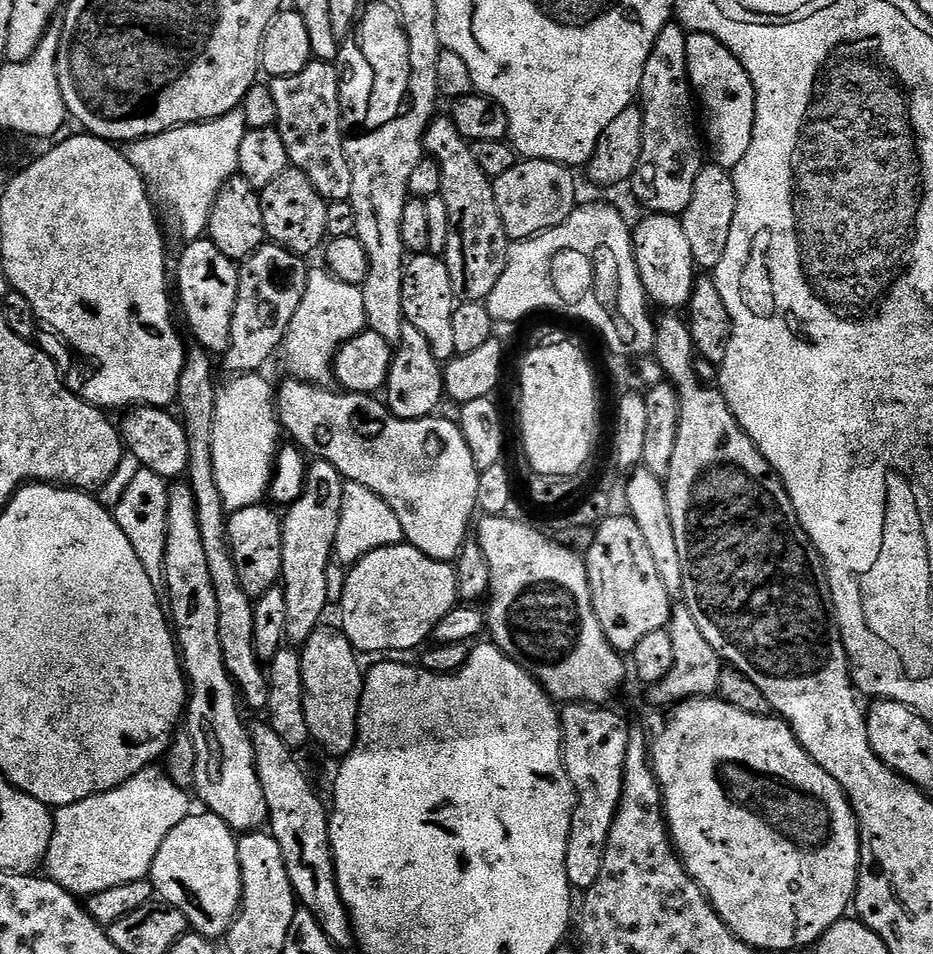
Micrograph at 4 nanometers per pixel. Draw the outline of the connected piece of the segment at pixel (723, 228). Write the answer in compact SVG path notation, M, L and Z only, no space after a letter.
M711 162L694 181L694 194L690 194L690 206L680 216L682 230L686 230L686 239L690 245L690 254L697 269L715 270L726 254L726 242L730 242L730 226L734 226L734 210L738 210L738 194L734 190L732 172L720 168Z

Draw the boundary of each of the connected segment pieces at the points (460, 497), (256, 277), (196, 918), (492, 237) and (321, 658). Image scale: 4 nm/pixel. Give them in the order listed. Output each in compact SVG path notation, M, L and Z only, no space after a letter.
M288 378L281 388L279 385L274 403L281 429L287 435L289 432L294 438L292 440L309 457L330 462L330 466L337 468L345 481L361 484L378 494L386 502L386 506L390 506L390 510L398 514L398 522L402 522L407 543L413 544L418 550L422 550L422 554L435 560L455 561L465 540L469 539L470 529L478 512L476 499L481 473L474 462L474 454L470 454L470 446L466 446L466 438L462 438L459 423L455 419L443 420L440 414L421 420L403 420L395 416L388 409L387 403L375 395L343 390L327 392L328 390L327 387L315 386L295 378Z
M266 242L239 265L238 302L230 330L232 345L222 353L228 374L256 374L272 355L281 351L284 336L292 327L298 302L306 294L310 271L305 257L286 250L281 244Z
M204 810L186 817L158 850L152 863L152 887L163 903L186 914L191 931L209 938L223 937L240 911L242 878L238 866L238 836L222 818Z
M437 115L428 123L424 135L424 151L440 168L442 186L439 196L446 202L446 214L450 214L450 234L442 257L444 265L450 270L450 286L454 286L457 301L487 301L494 286L498 286L498 278L502 278L502 270L506 270L510 247L508 235L502 226L502 214L498 214L498 202L494 202L492 180L486 174L482 174L478 162L474 162L471 143L465 140L458 126L454 126L451 115Z
M327 626L317 628L300 652L308 734L313 745L316 743L326 755L335 758L348 756L356 744L356 719L360 713L365 678L356 659L358 653L343 631L336 629L335 632Z

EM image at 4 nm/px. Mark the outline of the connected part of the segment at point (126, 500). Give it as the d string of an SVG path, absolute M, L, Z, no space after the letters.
M137 467L136 473L128 480L120 501L114 507L114 515L118 526L122 526L122 534L134 546L134 554L142 562L150 582L154 582L154 590L160 597L168 595L166 574L166 542L167 542L167 518L166 510L170 510L169 481L163 480L154 470L146 470Z

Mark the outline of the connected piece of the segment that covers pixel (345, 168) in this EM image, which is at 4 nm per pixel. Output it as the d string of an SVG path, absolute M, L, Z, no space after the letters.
M313 59L306 70L275 77L270 84L278 106L275 128L282 134L288 163L302 170L302 174L310 178L314 190L318 190L321 198L329 202L352 199L352 175L344 149L344 127L340 113L342 76L336 73L336 66L332 62Z

